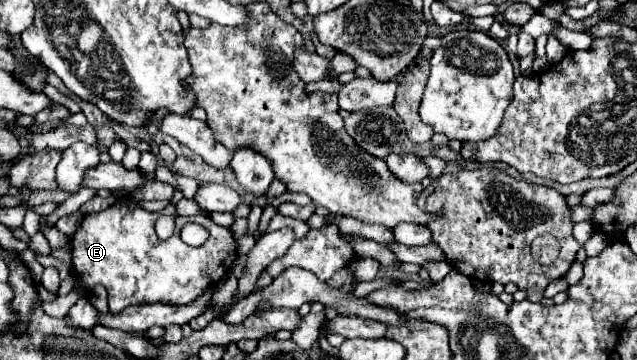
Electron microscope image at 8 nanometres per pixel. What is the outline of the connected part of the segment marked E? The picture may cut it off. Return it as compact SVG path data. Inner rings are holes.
M116 202L102 212L92 212L88 216L84 216L80 228L72 236L72 264L76 270L76 278L88 290L94 290L94 286L98 286L98 284L104 286L108 292L108 306L110 306L112 314L120 314L128 306L154 304L154 302L186 304L186 302L194 300L196 296L200 296L208 286L214 286L222 278L226 278L230 274L234 260L236 260L236 240L234 240L230 228L222 228L222 226L214 224L208 216L178 216L174 204L168 204L160 212L148 212L144 208L138 208L134 202ZM164 214L174 214L174 218L176 218L176 230L168 240L160 240L154 230L156 220ZM188 222L196 222L210 232L208 240L198 248L188 246L180 240L180 228Z

